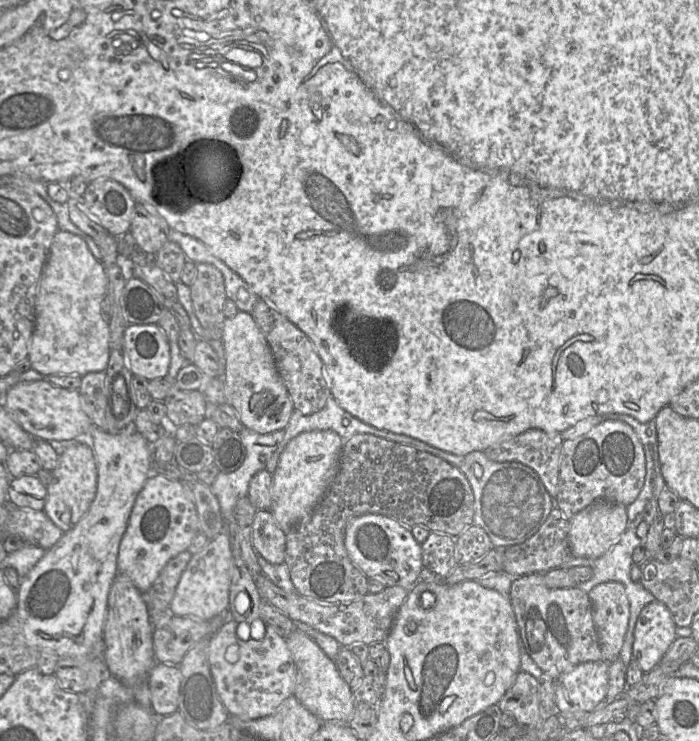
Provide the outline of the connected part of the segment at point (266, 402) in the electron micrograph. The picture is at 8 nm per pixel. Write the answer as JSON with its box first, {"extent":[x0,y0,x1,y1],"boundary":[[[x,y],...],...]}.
{"extent":[223,310,295,434],"boundary":[[[239,310],[232,318],[225,318],[223,324],[227,402],[234,407],[244,427],[261,434],[285,429],[295,408],[256,319],[252,313]]]}

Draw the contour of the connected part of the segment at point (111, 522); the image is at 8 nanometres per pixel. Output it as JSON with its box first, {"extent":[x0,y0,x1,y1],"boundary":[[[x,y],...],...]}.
{"extent":[6,425,151,659],"boundary":[[[92,425],[89,431],[85,432],[84,442],[94,452],[95,461],[97,466],[97,491],[93,502],[91,503],[86,514],[81,520],[74,525],[69,531],[64,532],[61,538],[54,544],[46,554],[39,560],[39,562],[29,571],[29,573],[22,578],[19,587],[16,589],[17,592],[17,605],[13,613],[6,619],[8,624],[15,628],[15,630],[21,633],[28,644],[42,650],[52,650],[59,657],[70,656],[74,658],[86,658],[93,659],[95,657],[103,656],[104,652],[104,640],[103,631],[106,620],[106,612],[108,606],[108,595],[111,585],[118,573],[117,558],[119,552],[119,545],[123,534],[126,530],[130,513],[135,503],[136,497],[142,489],[146,479],[151,473],[151,455],[150,455],[150,443],[137,431],[119,431],[118,433],[109,433],[103,431],[95,425]]]}

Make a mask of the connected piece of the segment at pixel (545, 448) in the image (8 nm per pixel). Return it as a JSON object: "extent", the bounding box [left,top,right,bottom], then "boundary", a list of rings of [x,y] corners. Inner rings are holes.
{"extent":[483,430,563,502],"boundary":[[[528,430],[483,452],[496,462],[520,462],[532,468],[555,502],[563,441],[560,433]]]}

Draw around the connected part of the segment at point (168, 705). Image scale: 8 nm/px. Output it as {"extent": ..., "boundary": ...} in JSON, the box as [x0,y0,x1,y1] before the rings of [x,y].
{"extent":[148,663,181,716],"boundary":[[[156,663],[148,675],[150,709],[156,716],[178,710],[181,672],[178,665]]]}

